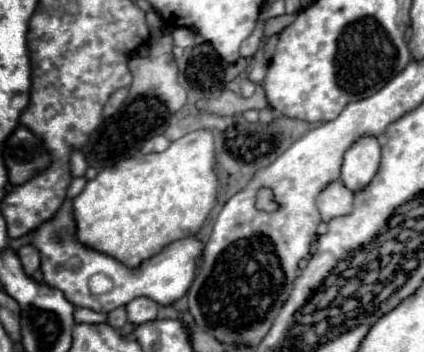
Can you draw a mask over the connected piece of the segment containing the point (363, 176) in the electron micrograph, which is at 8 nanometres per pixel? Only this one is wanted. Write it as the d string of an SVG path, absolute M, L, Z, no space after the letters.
M374 136L360 138L346 154L342 162L342 182L348 190L364 190L374 178L380 164L380 144Z

